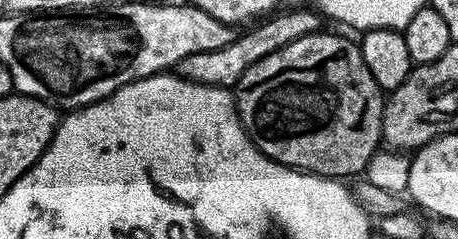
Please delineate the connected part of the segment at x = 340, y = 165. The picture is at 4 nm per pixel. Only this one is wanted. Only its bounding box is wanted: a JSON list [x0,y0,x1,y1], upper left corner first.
[234,30,385,178]

